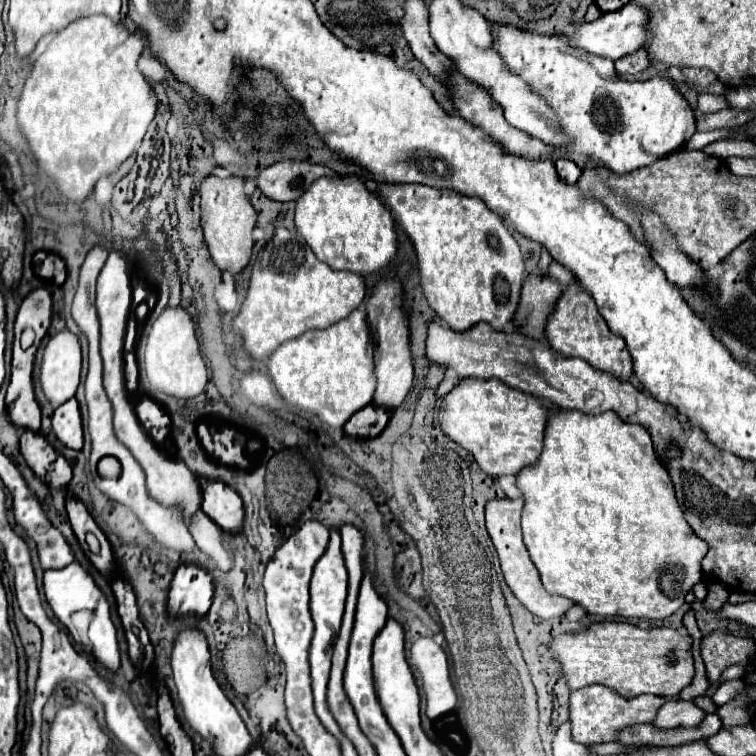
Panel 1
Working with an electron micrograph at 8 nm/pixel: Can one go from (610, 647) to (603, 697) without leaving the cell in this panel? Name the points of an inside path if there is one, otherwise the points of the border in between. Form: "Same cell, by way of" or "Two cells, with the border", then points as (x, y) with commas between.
Two cells, with the border (571, 691), (577, 691), (588, 685), (603, 685), (613, 689), (622, 697), (626, 697), (626, 699), (645, 694), (657, 695), (667, 699)

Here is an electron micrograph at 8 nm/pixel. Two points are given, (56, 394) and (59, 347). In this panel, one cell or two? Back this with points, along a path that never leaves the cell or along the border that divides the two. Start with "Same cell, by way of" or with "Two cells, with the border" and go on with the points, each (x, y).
Same cell, by way of (61, 371)

